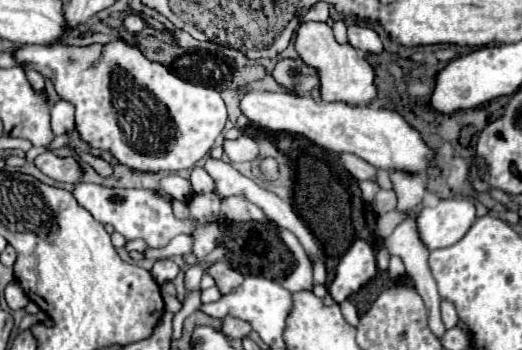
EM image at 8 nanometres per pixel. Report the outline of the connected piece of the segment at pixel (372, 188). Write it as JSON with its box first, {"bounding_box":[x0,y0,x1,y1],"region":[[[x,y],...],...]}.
{"bounding_box":[360,181,380,201],"region":[[[360,181],[360,189],[362,189],[362,197],[364,197],[364,201],[372,201],[374,199],[374,195],[380,191],[380,187],[378,187],[378,183],[376,181]]]}

